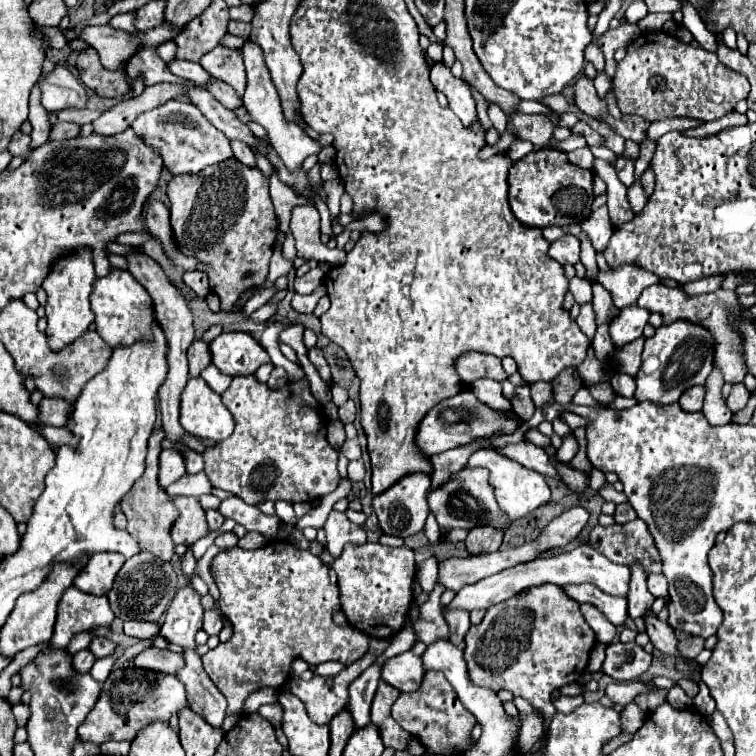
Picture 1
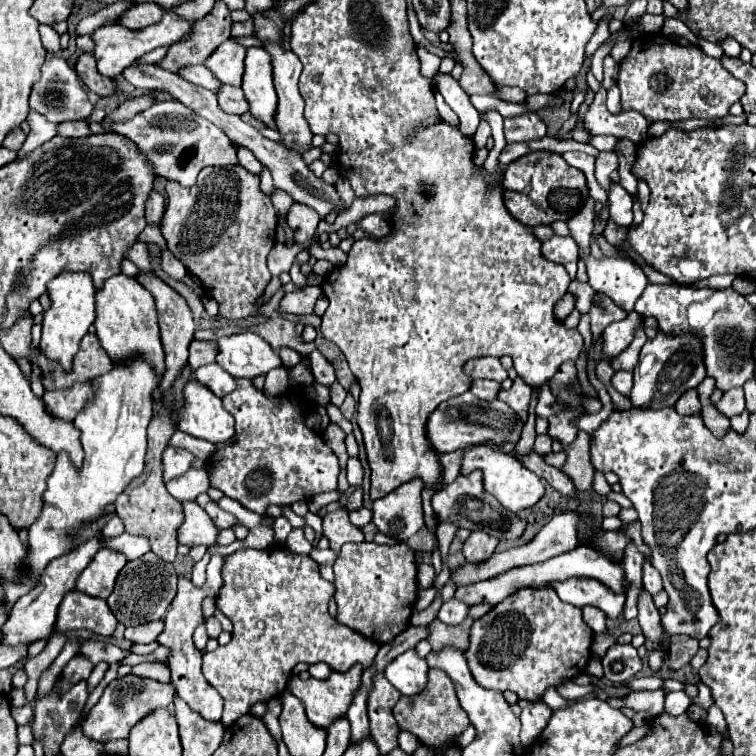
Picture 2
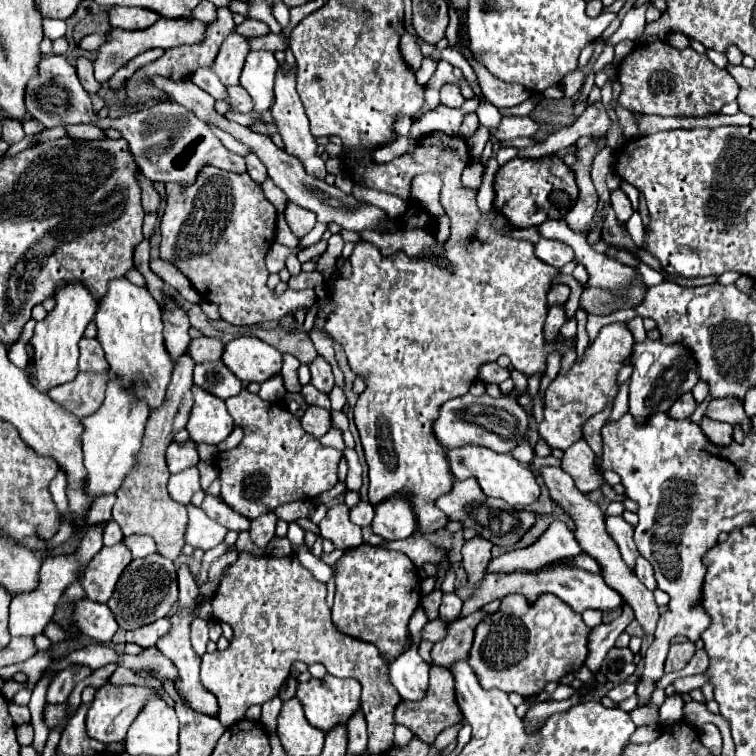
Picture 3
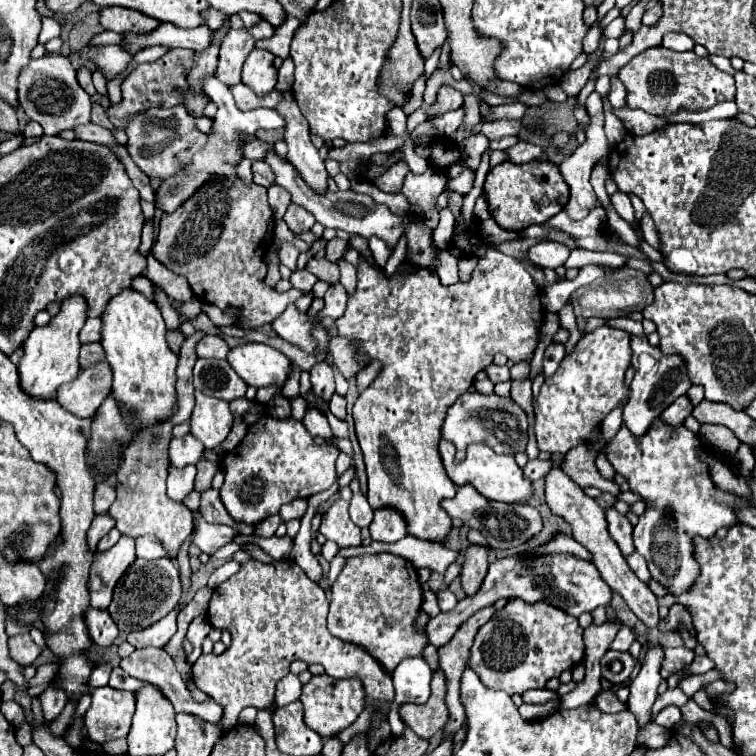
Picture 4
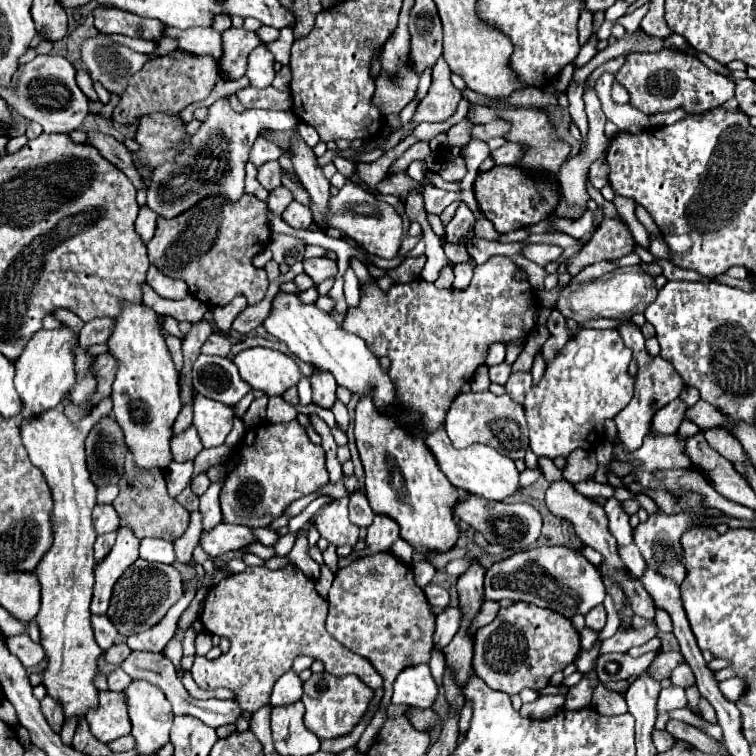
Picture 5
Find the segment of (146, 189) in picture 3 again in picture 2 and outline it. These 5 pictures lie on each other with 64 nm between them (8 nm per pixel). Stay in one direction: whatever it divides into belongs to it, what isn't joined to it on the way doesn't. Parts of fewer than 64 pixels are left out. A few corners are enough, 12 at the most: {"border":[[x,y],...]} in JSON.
{"border":[[152,190],[146,200],[146,222],[160,224],[164,196]]}

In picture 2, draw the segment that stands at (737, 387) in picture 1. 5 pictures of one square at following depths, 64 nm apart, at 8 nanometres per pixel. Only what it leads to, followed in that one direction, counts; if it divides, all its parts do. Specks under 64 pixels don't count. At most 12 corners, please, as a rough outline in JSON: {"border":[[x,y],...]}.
{"border":[[732,388],[716,402],[724,416],[744,412],[744,390]]}

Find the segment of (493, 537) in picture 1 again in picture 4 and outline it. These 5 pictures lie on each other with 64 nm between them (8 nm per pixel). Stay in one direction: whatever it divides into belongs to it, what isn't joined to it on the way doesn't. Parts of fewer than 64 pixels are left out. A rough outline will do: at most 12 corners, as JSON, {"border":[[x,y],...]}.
{"border":[[468,546],[462,566],[466,596],[478,592],[486,570],[488,550]]}

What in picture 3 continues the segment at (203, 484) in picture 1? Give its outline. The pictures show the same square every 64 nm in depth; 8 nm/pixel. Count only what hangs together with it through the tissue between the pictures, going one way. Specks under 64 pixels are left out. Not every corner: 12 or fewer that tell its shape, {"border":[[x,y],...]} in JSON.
{"border":[[198,468],[170,476],[170,498],[188,504],[200,490]]}

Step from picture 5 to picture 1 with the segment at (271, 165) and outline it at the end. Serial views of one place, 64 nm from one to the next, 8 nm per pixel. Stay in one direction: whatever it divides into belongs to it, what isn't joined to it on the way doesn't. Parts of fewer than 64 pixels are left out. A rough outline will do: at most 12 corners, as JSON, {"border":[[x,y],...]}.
{"border":[[234,140],[234,158],[250,168],[256,156],[246,144]]}

